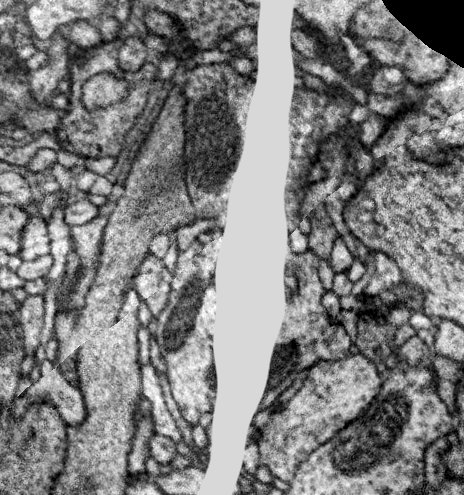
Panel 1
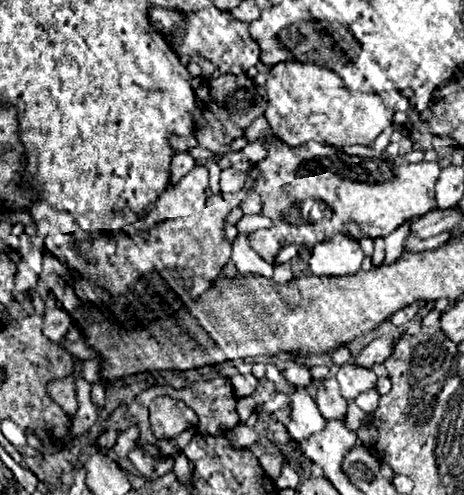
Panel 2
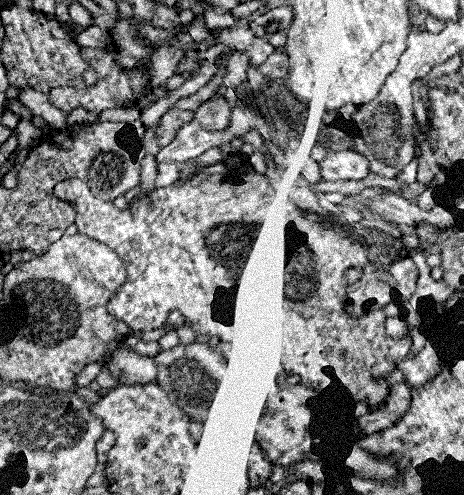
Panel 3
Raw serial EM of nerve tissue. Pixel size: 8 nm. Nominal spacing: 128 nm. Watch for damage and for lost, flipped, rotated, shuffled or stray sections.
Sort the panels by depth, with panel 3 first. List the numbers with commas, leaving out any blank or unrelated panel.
3, 1, 2

